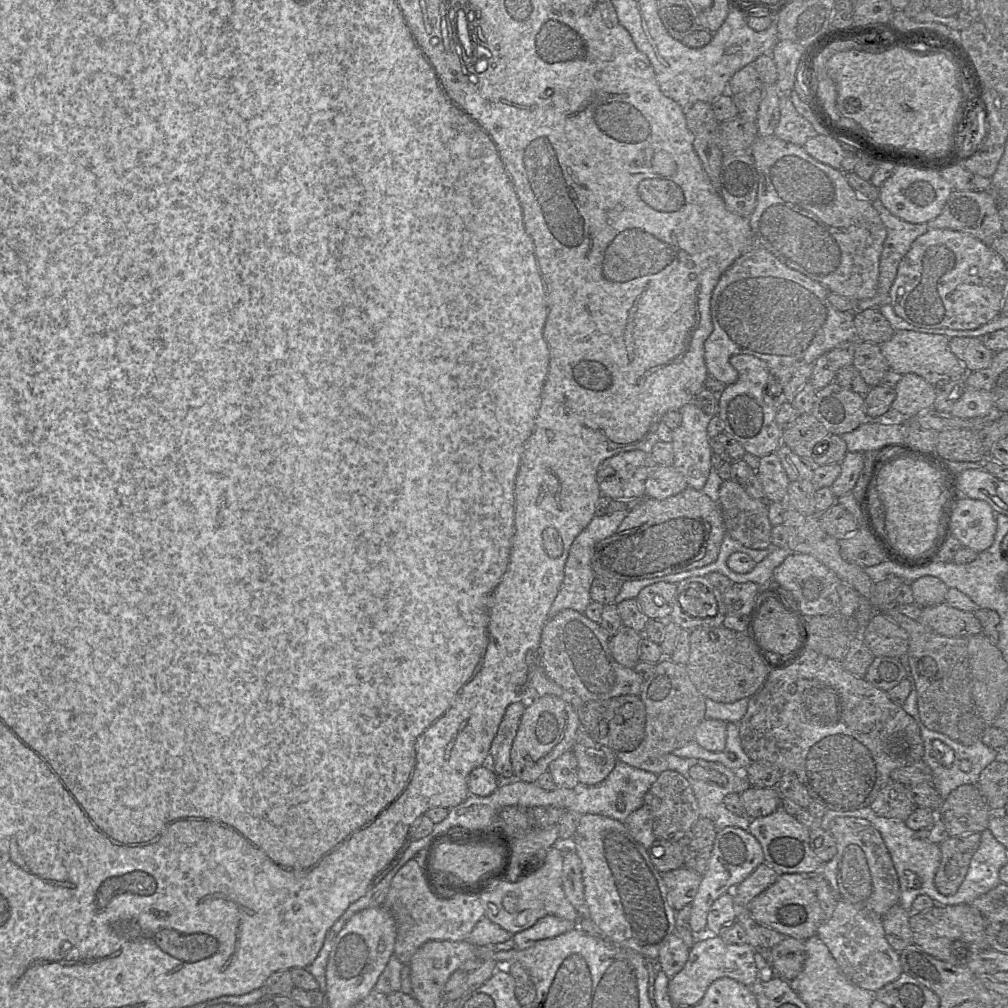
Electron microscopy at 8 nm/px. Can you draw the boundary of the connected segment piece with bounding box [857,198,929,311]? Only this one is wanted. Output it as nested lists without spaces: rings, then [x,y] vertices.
[[[879,198],[871,203],[886,228],[886,238],[880,255],[877,291],[872,298],[857,301],[857,311],[879,308],[889,302],[889,292],[901,259],[913,241],[929,229],[927,223],[910,223],[893,215]]]

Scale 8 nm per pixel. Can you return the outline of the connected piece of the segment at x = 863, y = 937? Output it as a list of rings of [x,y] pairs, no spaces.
[[[838,899],[832,916],[820,925],[816,935],[828,947],[846,978],[863,989],[876,992],[903,973],[899,952],[891,947],[885,937],[882,918],[874,913],[859,910],[846,900]]]

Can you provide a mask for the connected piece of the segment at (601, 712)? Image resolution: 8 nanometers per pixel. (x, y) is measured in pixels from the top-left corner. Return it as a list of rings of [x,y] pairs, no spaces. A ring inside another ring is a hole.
[[[620,695],[607,700],[584,702],[577,710],[581,728],[596,742],[613,751],[631,752],[645,738],[646,711],[637,695]]]

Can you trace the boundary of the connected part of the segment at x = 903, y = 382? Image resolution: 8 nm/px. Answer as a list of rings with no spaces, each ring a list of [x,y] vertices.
[[[904,374],[894,387],[896,396],[891,405],[895,418],[908,421],[931,409],[935,400],[935,386],[916,374]]]

